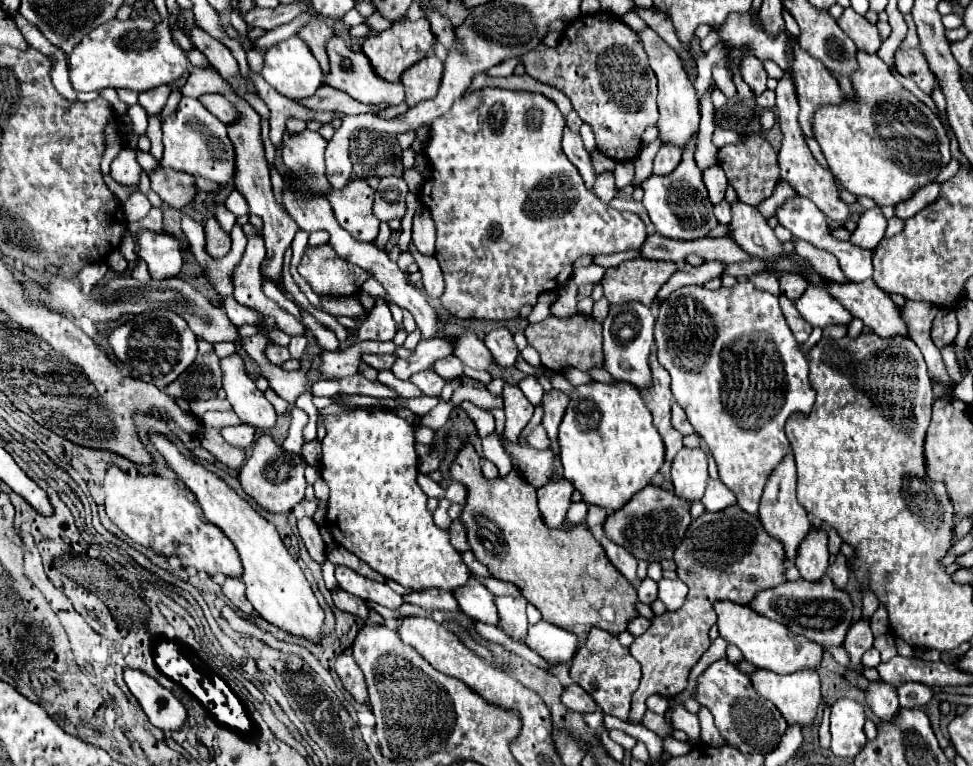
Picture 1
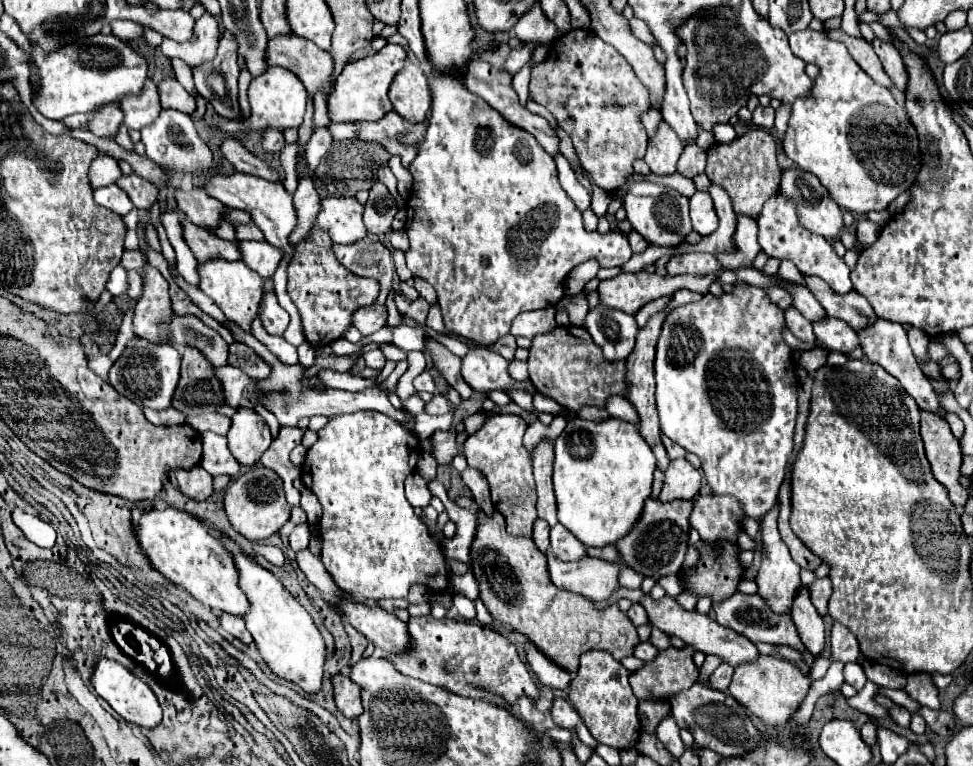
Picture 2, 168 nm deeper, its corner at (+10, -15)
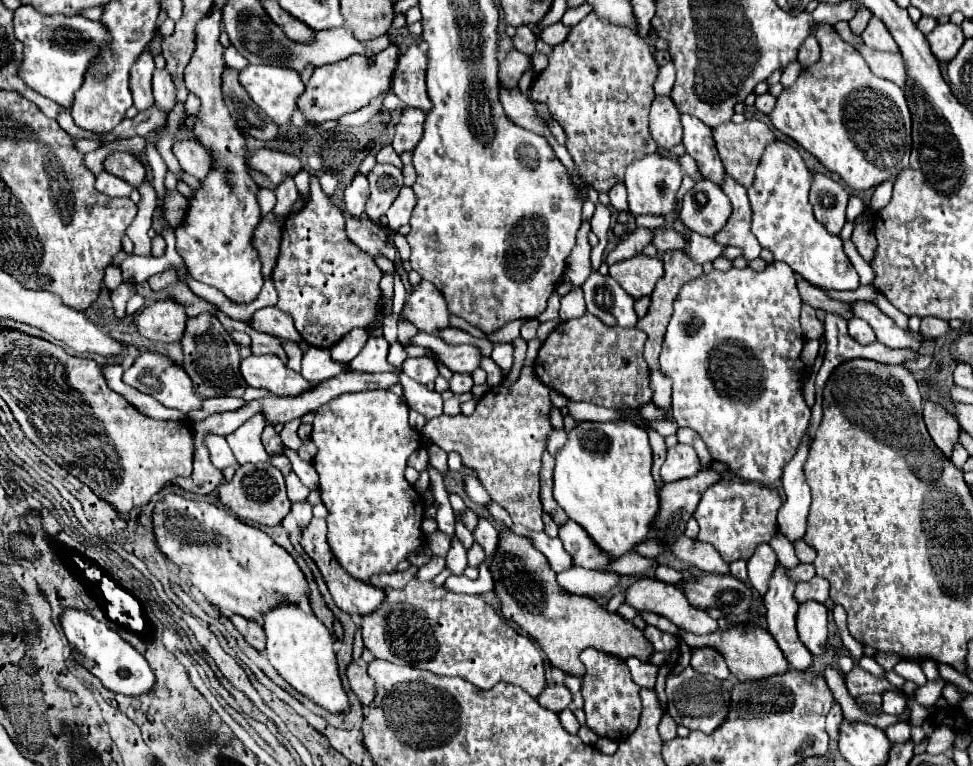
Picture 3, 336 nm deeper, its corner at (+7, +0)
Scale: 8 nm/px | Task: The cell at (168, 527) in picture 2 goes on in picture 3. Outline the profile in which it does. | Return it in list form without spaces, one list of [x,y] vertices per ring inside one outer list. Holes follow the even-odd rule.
[[[168,494],[164,496],[152,514],[154,520],[154,536],[158,542],[158,548],[180,566],[180,570],[190,578],[192,586],[196,586],[208,602],[220,608],[222,614],[240,614],[244,618],[260,622],[262,616],[272,610],[280,598],[288,596],[292,602],[302,604],[308,598],[308,584],[306,578],[302,576],[300,566],[294,562],[294,558],[278,546],[266,532],[260,528],[254,528],[222,508],[210,504],[210,502],[198,502],[198,500],[188,500],[180,494]]]

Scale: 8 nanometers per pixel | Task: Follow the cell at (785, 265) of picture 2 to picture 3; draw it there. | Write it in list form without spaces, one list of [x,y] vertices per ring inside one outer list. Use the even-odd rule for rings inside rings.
[[[772,262],[764,272],[754,272],[752,268],[744,268],[744,270],[730,268],[728,272],[712,270],[710,274],[702,274],[702,276],[694,278],[692,282],[684,284],[674,300],[674,314],[670,318],[666,338],[662,344],[662,352],[660,352],[660,370],[664,372],[664,378],[668,378],[672,382],[672,418],[678,422],[678,426],[688,426],[694,432],[698,432],[700,438],[704,440],[704,444],[708,446],[712,458],[716,462],[724,462],[732,474],[736,474],[738,478],[744,478],[748,482],[760,482],[766,486],[778,484],[782,478],[782,468],[792,460],[792,456],[800,444],[800,438],[806,432],[808,422],[810,422],[810,408],[806,406],[806,402],[802,398],[804,364],[800,360],[800,352],[802,352],[804,344],[800,344],[800,342],[804,340],[804,336],[802,336],[802,328],[798,322],[800,306],[802,306],[802,300],[796,290],[794,272],[792,272],[792,268],[788,268],[788,264],[780,264],[780,262]]]

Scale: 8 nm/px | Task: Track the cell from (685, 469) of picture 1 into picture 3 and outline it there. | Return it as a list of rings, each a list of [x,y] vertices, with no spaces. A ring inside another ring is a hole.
[[[676,444],[674,448],[668,450],[666,462],[660,468],[662,482],[676,482],[682,478],[696,476],[702,470],[700,458],[692,446],[686,444]]]

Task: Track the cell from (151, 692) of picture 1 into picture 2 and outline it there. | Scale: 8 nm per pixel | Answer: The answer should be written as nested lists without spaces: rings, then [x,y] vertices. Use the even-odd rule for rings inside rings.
[[[97,657],[95,659],[95,667],[93,667],[93,675],[91,675],[91,683],[95,693],[105,699],[111,709],[115,713],[119,713],[125,721],[131,721],[135,725],[141,725],[145,729],[151,729],[155,725],[161,723],[161,707],[157,703],[155,693],[151,691],[151,687],[139,679],[135,673],[131,673],[125,665],[121,665],[115,659],[107,659],[107,657]]]

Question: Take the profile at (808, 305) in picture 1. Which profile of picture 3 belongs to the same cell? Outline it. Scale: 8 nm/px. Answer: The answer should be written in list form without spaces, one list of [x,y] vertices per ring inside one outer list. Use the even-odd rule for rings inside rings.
[[[852,318],[848,320],[848,332],[850,336],[860,342],[860,344],[872,344],[876,340],[876,334],[874,330],[868,326],[868,322],[860,320],[860,318]]]

